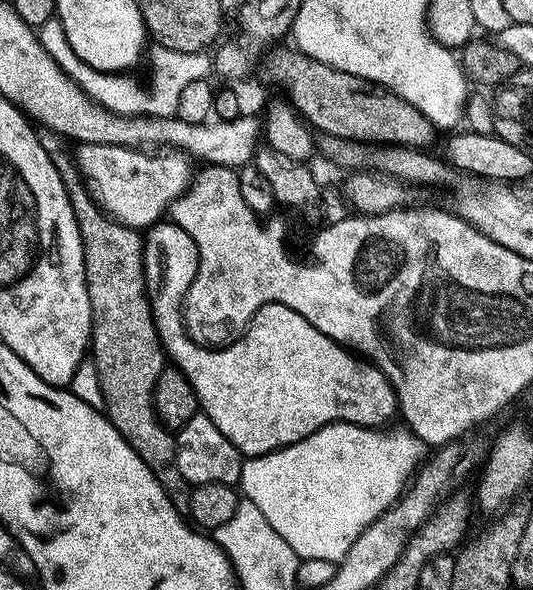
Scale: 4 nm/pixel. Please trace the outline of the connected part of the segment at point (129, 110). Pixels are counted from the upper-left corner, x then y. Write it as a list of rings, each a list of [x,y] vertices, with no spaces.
[[[54,17],[39,30],[41,44],[53,58],[62,72],[84,90],[86,96],[96,101],[107,112],[116,116],[148,116],[150,118],[173,118],[179,110],[179,94],[185,87],[196,80],[209,80],[215,64],[208,55],[188,56],[178,52],[169,52],[166,48],[158,47],[153,56],[153,72],[157,75],[157,85],[148,96],[137,84],[132,84],[121,74],[97,72],[93,67],[83,63],[71,48],[65,34],[62,22]]]

